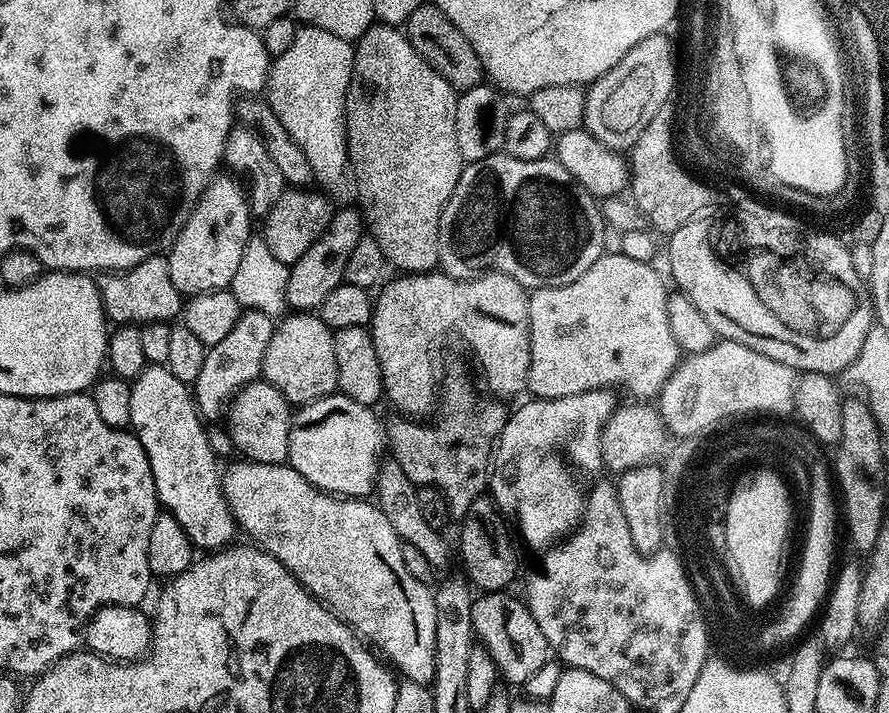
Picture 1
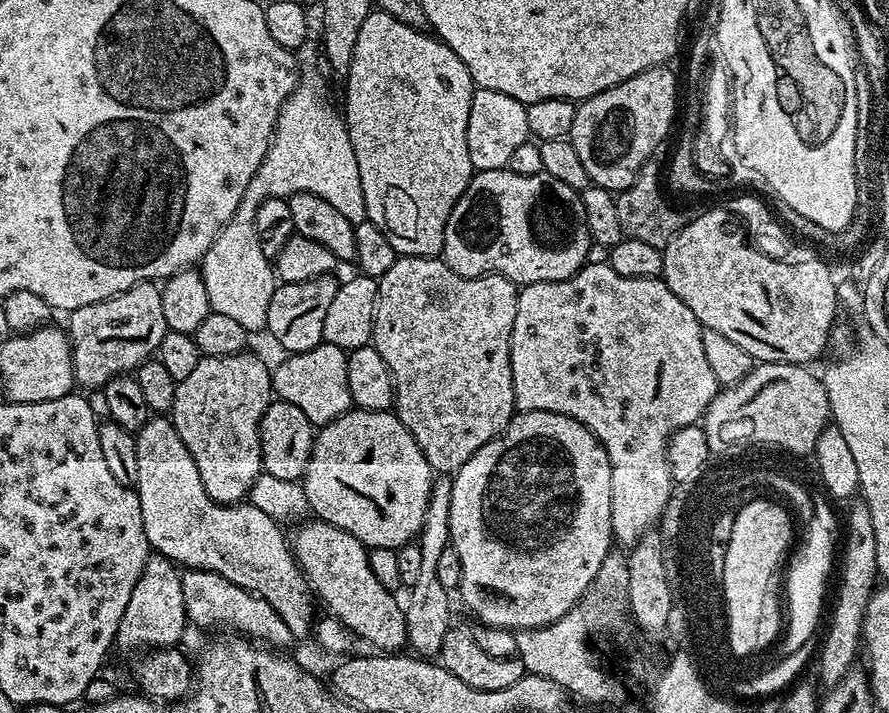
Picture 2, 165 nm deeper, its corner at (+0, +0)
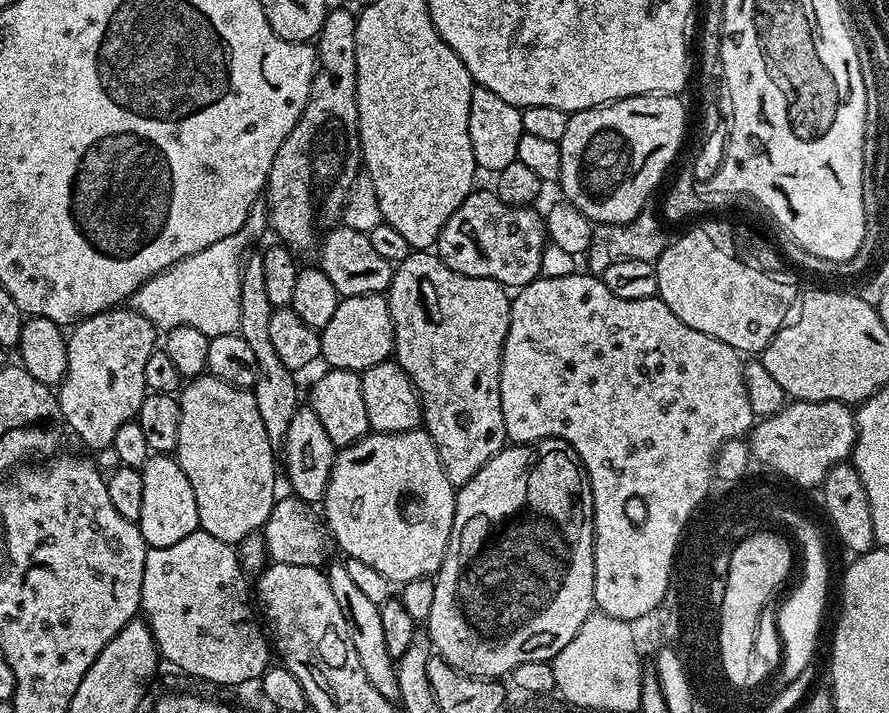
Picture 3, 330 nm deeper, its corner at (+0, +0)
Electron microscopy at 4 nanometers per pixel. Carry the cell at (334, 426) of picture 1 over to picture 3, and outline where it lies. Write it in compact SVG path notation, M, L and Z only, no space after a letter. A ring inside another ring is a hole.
M417 430L417 431L415 431L415 432L373 432L373 431L369 431L369 433L368 433L368 435L367 435L367 436L363 436L363 438L361 438L361 440L359 440L359 441L358 441L358 442L354 442L354 443L353 443L353 444L351 444L351 445L350 445L350 446L346 446L346 447L345 447L345 448L341 448L341 449L339 449L339 451L337 451L337 454L336 454L336 461L334 461L334 463L332 463L332 469L331 469L331 470L330 470L330 478L329 478L329 479L328 479L328 485L327 485L327 486L326 486L326 494L325 494L325 495L324 495L324 499L323 499L323 501L322 501L322 509L323 509L323 508L324 508L324 520L325 520L325 522L326 522L326 523L328 523L328 526L327 526L327 525L326 525L326 528L327 528L327 531L328 531L328 532L329 532L329 533L330 533L330 536L331 536L331 532L330 532L330 531L332 531L332 536L333 536L333 538L334 538L334 539L336 539L336 544L337 544L337 546L338 546L338 547L340 547L340 548L341 548L341 550L342 550L342 551L344 551L344 553L343 553L343 555L344 555L344 556L345 556L345 557L347 557L347 558L358 558L358 562L366 562L366 566L374 566L374 570L378 570L378 574L382 574L382 575L383 575L383 576L385 576L385 578L387 578L387 580L388 580L388 581L389 581L389 582L391 582L391 583L392 583L392 584L393 584L393 585L396 585L396 586L403 586L403 585L406 585L406 584L408 584L408 583L409 583L409 582L411 582L411 581L412 581L412 580L423 580L423 579L425 579L425 578L432 578L432 577L435 577L435 575L436 575L436 573L437 573L437 572L439 572L439 570L440 570L440 567L441 567L441 566L442 566L442 562L443 562L443 561L444 561L444 555L445 555L445 554L446 554L446 546L447 546L447 545L448 545L448 543L449 543L449 542L450 542L450 530L451 530L451 529L452 529L452 527L453 527L453 526L454 526L454 506L455 506L455 505L456 505L456 494L457 494L457 489L455 489L455 488L453 488L453 487L452 487L452 483L451 483L451 482L450 482L450 478L446 478L446 470L442 470L442 462L441 462L441 461L440 461L440 459L439 459L439 458L438 458L438 450L437 450L437 449L436 449L436 443L435 443L435 442L433 442L433 440L432 440L432 439L430 439L430 437L429 437L429 436L428 436L428 434L427 434L427 431L424 431L424 430Z

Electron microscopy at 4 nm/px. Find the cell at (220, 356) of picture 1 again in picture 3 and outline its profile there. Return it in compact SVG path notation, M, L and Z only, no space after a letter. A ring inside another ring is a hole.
M205 374L189 379L181 387L178 399L180 417L174 458L182 466L182 474L190 478L190 490L194 490L200 528L228 545L239 545L247 536L255 536L263 529L278 499L278 456L272 453L275 452L274 445L268 441L266 425L258 414L256 393L247 388L230 386L230 382L222 382L216 376Z

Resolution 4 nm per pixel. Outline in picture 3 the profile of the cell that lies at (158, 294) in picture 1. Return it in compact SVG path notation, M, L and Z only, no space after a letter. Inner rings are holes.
M131 306L107 308L93 316L85 316L67 333L66 374L58 385L58 399L63 423L88 448L111 449L118 426L135 421L136 412L146 395L144 375L146 361L158 348L158 329L141 312Z

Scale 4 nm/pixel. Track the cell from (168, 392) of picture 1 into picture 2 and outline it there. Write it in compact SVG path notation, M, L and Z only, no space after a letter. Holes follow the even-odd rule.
M160 414L153 415L146 426L135 433L135 437L138 446L138 482L134 487L142 506L142 526L146 530L149 549L185 569L200 569L221 575L234 586L244 588L268 602L278 617L286 622L295 638L302 638L307 632L309 635L317 619L318 604L304 571L296 563L289 537L284 537L285 529L249 502L213 502L206 494L206 486L202 486L202 477L198 474L198 466L194 466L194 458L190 458L190 450L186 450L186 442L178 438L178 430L171 419Z

